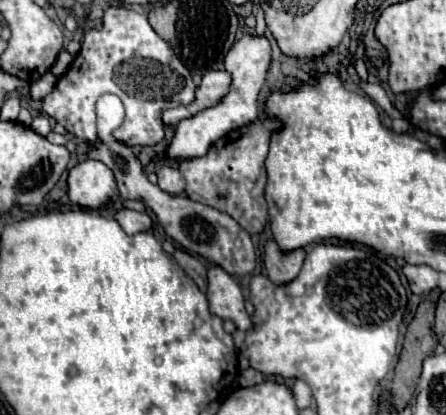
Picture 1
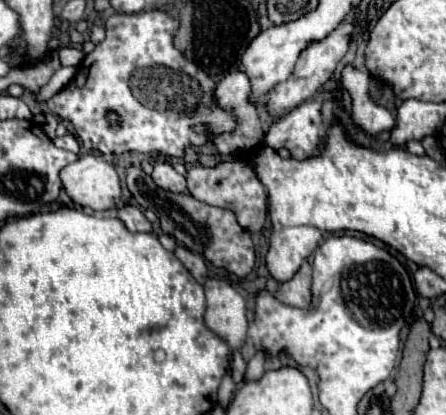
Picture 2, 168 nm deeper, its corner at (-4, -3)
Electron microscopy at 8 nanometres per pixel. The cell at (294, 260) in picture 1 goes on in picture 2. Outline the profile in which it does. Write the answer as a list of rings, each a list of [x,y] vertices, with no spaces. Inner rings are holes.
[[[304,261],[290,281],[276,281],[274,277],[270,277],[266,289],[282,303],[306,309],[310,305],[310,273],[312,273],[310,263]]]

